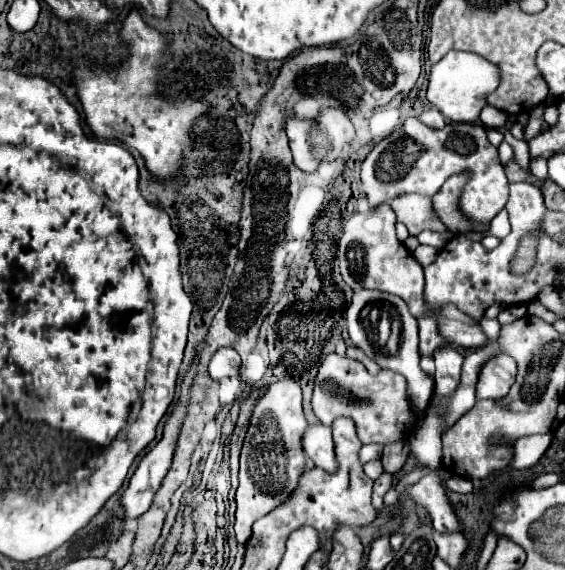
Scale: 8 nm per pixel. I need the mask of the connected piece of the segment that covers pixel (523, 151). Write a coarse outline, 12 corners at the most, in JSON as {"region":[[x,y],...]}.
{"region":[[510,131],[504,140],[512,146],[517,163],[529,171],[530,154],[525,140]]}

